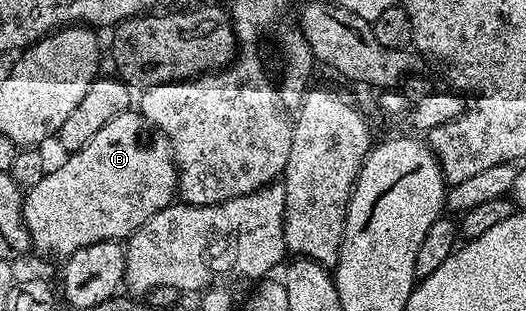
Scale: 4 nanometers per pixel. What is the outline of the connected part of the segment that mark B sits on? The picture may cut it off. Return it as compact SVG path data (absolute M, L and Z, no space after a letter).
M133 110L111 118L111 122L107 122L107 126L103 126L103 130L99 130L99 134L95 134L95 138L91 138L91 142L87 142L87 146L83 146L81 152L66 155L64 157L66 160L63 161L58 168L50 167L48 171L46 171L45 176L39 178L37 185L28 188L23 196L21 213L25 219L25 227L29 230L29 239L34 249L38 248L45 256L68 258L75 250L79 250L83 246L91 246L95 242L103 242L104 240L121 242L132 236L136 228L143 226L143 222L147 222L147 218L159 214L159 210L163 210L168 204L174 203L175 197L178 195L178 190L177 165L173 163L173 149L161 138L157 138L154 144L144 144L144 142L137 137L141 132L141 124L143 125L142 117Z

